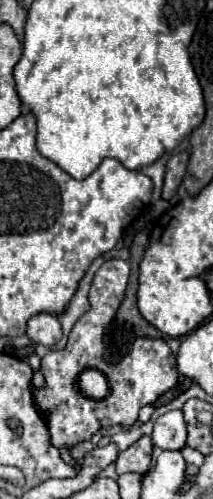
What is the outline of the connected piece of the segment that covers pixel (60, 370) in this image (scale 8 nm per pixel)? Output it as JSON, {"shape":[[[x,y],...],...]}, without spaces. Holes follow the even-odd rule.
{"shape":[[[108,260],[102,264],[102,268],[96,272],[92,286],[90,286],[90,310],[74,324],[70,332],[70,340],[64,350],[52,350],[42,358],[40,372],[44,374],[46,384],[42,388],[34,390],[34,402],[36,406],[46,414],[48,430],[50,430],[50,444],[56,448],[72,448],[80,442],[90,440],[96,432],[108,426],[132,426],[138,420],[138,410],[142,406],[154,404],[164,392],[168,392],[176,380],[176,356],[168,348],[168,344],[162,338],[138,338],[130,354],[122,358],[116,366],[106,366],[104,354],[104,342],[102,334],[108,322],[114,318],[126,290],[130,266],[124,260]],[[96,368],[100,370],[110,386],[110,392],[102,400],[88,398],[78,388],[78,376],[88,370]]]}

